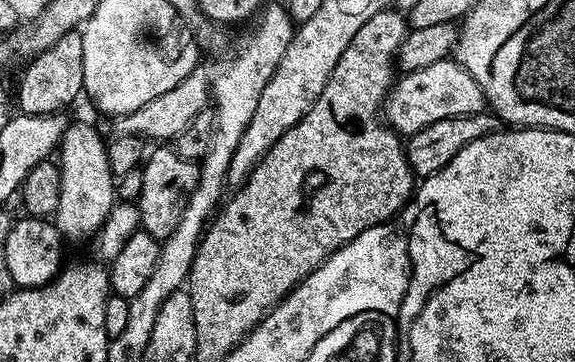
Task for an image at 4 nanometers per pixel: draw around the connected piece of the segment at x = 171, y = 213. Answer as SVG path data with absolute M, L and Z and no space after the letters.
M157 147L144 158L140 166L141 190L137 193L137 220L140 228L156 241L163 242L179 227L179 219L183 219L183 211L199 183L201 166L191 159L183 159L173 147Z

